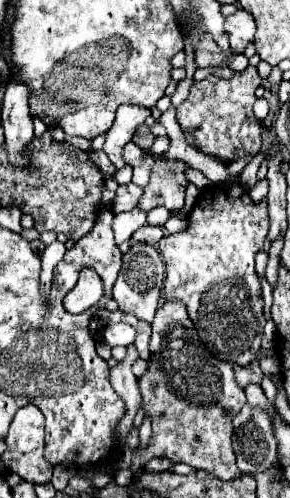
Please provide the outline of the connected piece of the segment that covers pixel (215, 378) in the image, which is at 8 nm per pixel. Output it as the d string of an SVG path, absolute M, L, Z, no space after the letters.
M164 302L152 322L150 360L146 374L138 380L144 414L152 422L152 438L146 450L132 458L132 470L154 456L184 462L192 468L212 472L222 480L240 476L232 450L232 420L246 404L244 388L238 386L234 368L216 360L200 342L196 328L180 302Z

